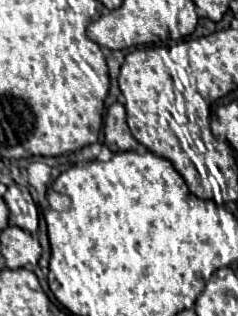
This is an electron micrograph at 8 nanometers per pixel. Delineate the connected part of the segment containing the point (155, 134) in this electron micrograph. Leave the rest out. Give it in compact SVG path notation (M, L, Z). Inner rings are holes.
M143 47L143 49L129 53L121 65L119 87L121 87L121 93L125 95L127 125L133 133L133 137L141 145L145 145L151 153L173 163L173 167L183 175L183 179L189 185L193 195L197 195L199 199L207 199L207 197L215 199L217 195L213 195L213 187L207 183L207 189L205 189L205 183L201 183L201 175L199 175L195 163L187 157L187 153L181 147L179 137L173 133L173 129L169 125L169 119L167 119L169 109L165 105L167 97L161 97L161 95L173 95L173 79L169 75L169 67L165 69L165 65L163 65L161 53L163 53L163 49L159 49L159 53L157 53L155 47Z

